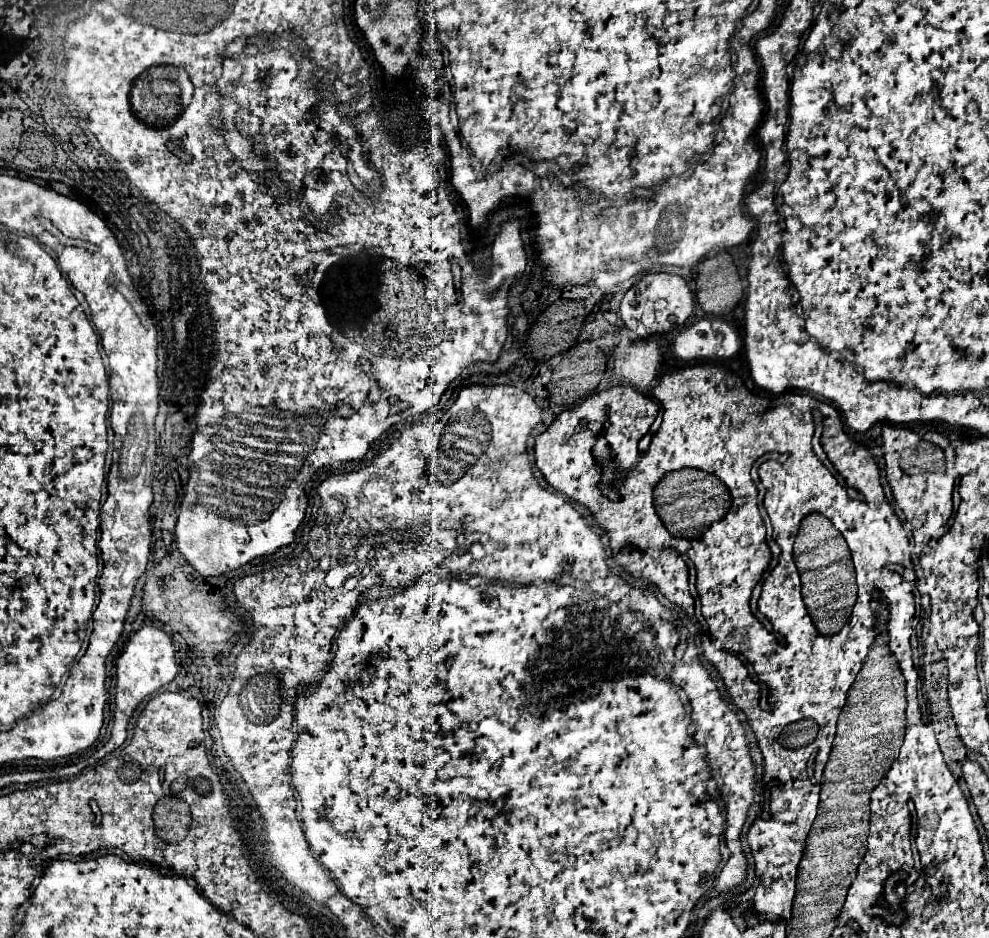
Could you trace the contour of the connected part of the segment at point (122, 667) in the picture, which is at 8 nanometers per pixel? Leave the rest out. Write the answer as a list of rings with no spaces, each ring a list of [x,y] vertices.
[[[143,626],[139,632],[135,632],[123,654],[116,660],[115,678],[117,678],[117,688],[115,688],[115,714],[113,714],[113,730],[111,730],[111,738],[109,742],[99,748],[93,756],[85,761],[72,764],[70,775],[78,775],[83,772],[89,765],[92,766],[97,761],[101,761],[109,752],[113,752],[115,748],[119,748],[125,742],[127,736],[127,722],[135,710],[135,706],[151,696],[153,692],[157,692],[161,686],[169,684],[177,674],[177,662],[175,662],[175,648],[171,642],[171,636],[167,632],[163,632],[161,628],[155,626]]]

